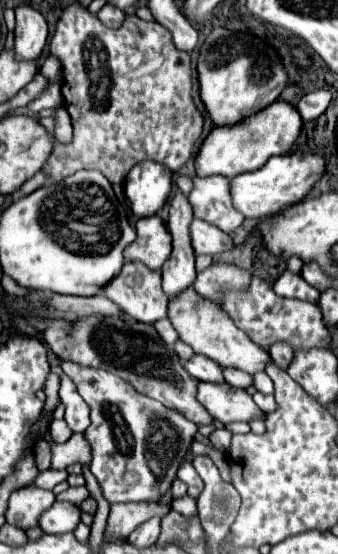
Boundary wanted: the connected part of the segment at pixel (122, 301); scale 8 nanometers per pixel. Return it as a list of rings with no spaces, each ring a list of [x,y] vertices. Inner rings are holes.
[[[138,261],[126,263],[122,267],[120,275],[116,279],[112,279],[112,283],[108,283],[108,287],[104,287],[104,295],[110,301],[114,301],[124,313],[134,317],[136,321],[156,323],[158,319],[168,317],[168,297],[164,295],[162,285],[160,285],[160,273],[144,267],[144,263],[138,263]]]

